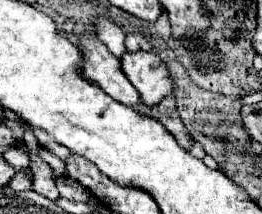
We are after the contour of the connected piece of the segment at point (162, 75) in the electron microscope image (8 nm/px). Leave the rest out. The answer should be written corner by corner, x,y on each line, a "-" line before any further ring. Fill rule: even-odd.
124,52
120,56
120,64
146,106
156,106
168,92
172,92
170,74
154,52

